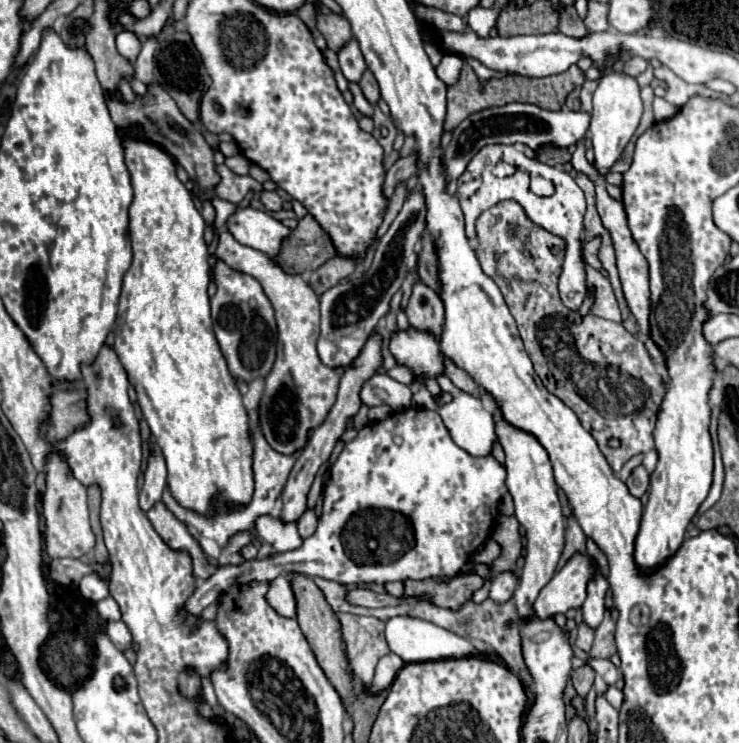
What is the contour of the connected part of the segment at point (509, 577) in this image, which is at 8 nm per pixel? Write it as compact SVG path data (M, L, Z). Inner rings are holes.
M510 572L496 574L492 580L492 586L490 586L490 600L496 604L508 602L512 598L516 586L518 586L518 580L514 574L510 574Z

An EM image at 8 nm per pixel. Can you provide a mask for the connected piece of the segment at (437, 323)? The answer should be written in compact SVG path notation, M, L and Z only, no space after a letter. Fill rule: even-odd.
M416 280L406 306L406 316L412 326L418 326L418 330L434 330L434 334L440 334L444 318L442 300L430 286Z

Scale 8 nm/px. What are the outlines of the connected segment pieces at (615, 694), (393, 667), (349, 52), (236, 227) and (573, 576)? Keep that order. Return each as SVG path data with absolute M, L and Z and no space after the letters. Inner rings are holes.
M608 686L608 690L606 690L606 700L618 710L620 706L622 706L622 702L624 702L624 692L622 690L618 690L616 686Z
M392 652L386 654L384 658L380 658L380 662L378 662L378 666L376 666L374 680L372 680L370 688L368 688L368 692L370 692L370 694L380 694L380 692L384 692L386 688L390 688L392 682L394 682L394 678L396 678L396 674L400 672L402 666L404 666L402 658L396 656L396 654L392 654Z
M350 40L340 52L338 52L338 60L340 60L340 68L342 74L346 76L348 82L358 82L366 70L362 52L358 50L358 42Z
M238 208L226 222L232 236L254 250L268 254L270 258L278 258L282 250L282 242L290 236L290 228L272 218L270 214L254 208Z
M576 554L568 564L554 574L554 578L540 590L532 606L532 618L546 620L556 614L566 614L572 608L580 608L586 598L586 584L592 576L590 556Z

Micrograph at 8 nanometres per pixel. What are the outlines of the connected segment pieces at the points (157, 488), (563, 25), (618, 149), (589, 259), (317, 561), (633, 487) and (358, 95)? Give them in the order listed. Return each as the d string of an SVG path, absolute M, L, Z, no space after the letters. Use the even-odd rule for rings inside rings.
M156 444L150 446L150 458L148 458L148 470L144 474L144 486L140 490L140 508L148 512L162 496L166 488L166 464L162 462L160 450L158 458L154 458L154 450L158 450Z
M562 4L558 12L560 12L558 30L560 30L562 34L566 34L566 36L576 36L576 38L588 34L582 18L576 14L576 10L574 10L572 6L564 6L564 4Z
M624 72L620 74L606 74L600 78L598 88L594 92L594 110L592 110L592 122L590 122L590 136L594 144L594 168L606 176L610 174L610 168L620 160L626 144L634 136L638 122L642 116L642 100L640 100L640 88L636 80Z
M599 236L593 238L589 242L586 242L582 246L581 256L585 263L590 264L595 269L598 269L602 274L607 272L603 268L600 260L598 259L598 249L600 247L601 239Z
M406 408L406 410L400 410L400 412L392 412L386 420L382 422L370 422L366 424L358 436L348 442L342 450L342 454L338 456L338 460L334 462L332 466L332 478L328 482L328 488L326 488L326 496L324 496L324 510L322 510L322 516L318 520L318 528L316 532L304 540L304 544L298 548L298 550L292 550L292 552L286 552L286 554L276 554L276 556L268 556L264 560L248 560L240 566L220 566L218 568L218 574L214 574L214 578L208 578L206 582L196 582L196 588L192 592L192 596L186 600L186 604L182 606L182 610L186 614L192 614L192 616L200 616L202 610L206 606L210 606L214 602L214 598L218 594L222 594L222 590L226 590L226 586L234 586L234 584L242 584L242 582L252 582L252 580L274 580L282 574L306 574L306 576L322 576L322 578L328 578L328 580L334 580L334 582L340 582L340 584L368 584L368 582L376 582L376 584L386 584L386 582L394 582L394 580L426 580L426 578L442 578L442 580L448 580L456 574L460 574L460 570L466 566L468 558L474 554L474 550L486 542L486 538L490 536L492 532L492 526L494 526L494 520L498 516L498 504L502 500L502 496L506 494L506 470L504 466L500 466L496 462L494 456L490 458L476 458L476 456L470 456L466 450L462 450L460 446L454 444L454 440L450 438L450 432L446 430L440 414L436 410L426 410L426 408Z
M644 466L634 468L634 472L632 472L630 478L626 480L626 486L628 486L630 494L636 496L636 498L642 498L642 496L646 494L646 490L648 490L648 486L650 486L650 476L648 476L648 472L644 470Z
M350 84L350 92L352 92L352 96L354 96L354 106L358 108L358 112L362 112L364 116L372 118L372 114L374 114L374 106L364 98L360 86L358 86L358 84Z

